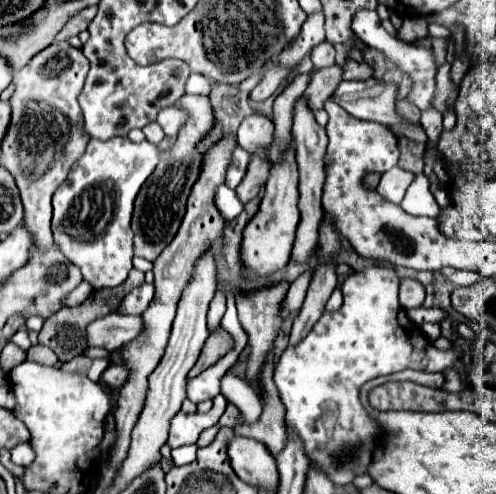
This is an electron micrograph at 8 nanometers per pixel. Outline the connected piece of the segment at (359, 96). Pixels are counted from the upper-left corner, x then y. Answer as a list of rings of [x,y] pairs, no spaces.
[[[370,78],[370,80],[364,80],[364,82],[340,82],[338,90],[334,92],[338,104],[348,112],[352,114],[354,118],[358,120],[372,120],[372,122],[380,122],[380,124],[386,124],[386,126],[396,126],[398,132],[414,142],[422,142],[426,144],[428,136],[424,132],[422,126],[418,124],[412,124],[408,120],[404,120],[398,112],[396,112],[396,94],[398,94],[398,86],[392,84],[392,82],[384,82],[384,80],[378,80],[378,78]]]

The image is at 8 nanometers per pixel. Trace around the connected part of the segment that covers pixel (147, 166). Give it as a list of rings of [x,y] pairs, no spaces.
[[[110,138],[106,142],[90,140],[86,152],[68,172],[68,178],[58,186],[56,194],[52,196],[54,216],[52,216],[52,232],[54,244],[60,252],[80,268],[84,282],[92,284],[94,290],[120,286],[130,268],[132,268],[132,230],[130,230],[130,216],[132,216],[132,202],[146,182],[146,178],[154,172],[158,164],[158,146],[150,144],[148,140],[134,144],[128,138]]]

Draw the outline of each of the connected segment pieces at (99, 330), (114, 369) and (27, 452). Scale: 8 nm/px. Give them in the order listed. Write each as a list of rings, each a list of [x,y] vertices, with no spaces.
[[[112,312],[104,318],[98,318],[88,324],[86,338],[88,346],[100,346],[108,352],[116,352],[122,344],[130,342],[136,334],[142,330],[142,318],[140,316],[122,316],[118,312]]]
[[[110,364],[104,374],[102,374],[102,380],[110,386],[110,388],[120,388],[124,382],[126,382],[126,376],[128,376],[128,370],[124,370],[124,366],[120,364]]]
[[[28,442],[16,444],[16,446],[10,450],[10,454],[12,454],[12,462],[18,464],[18,466],[28,466],[28,462],[32,462],[32,458],[34,458],[32,448],[30,448]]]

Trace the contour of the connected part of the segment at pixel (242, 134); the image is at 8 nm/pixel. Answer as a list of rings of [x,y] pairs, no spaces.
[[[252,114],[244,118],[244,122],[238,128],[240,146],[250,154],[260,156],[262,160],[268,160],[268,148],[272,140],[274,140],[274,124],[270,118],[262,114]]]

